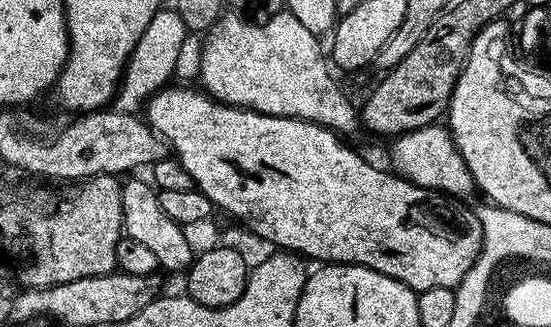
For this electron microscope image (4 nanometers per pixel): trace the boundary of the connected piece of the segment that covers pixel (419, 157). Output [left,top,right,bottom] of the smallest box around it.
[389,124,475,200]

